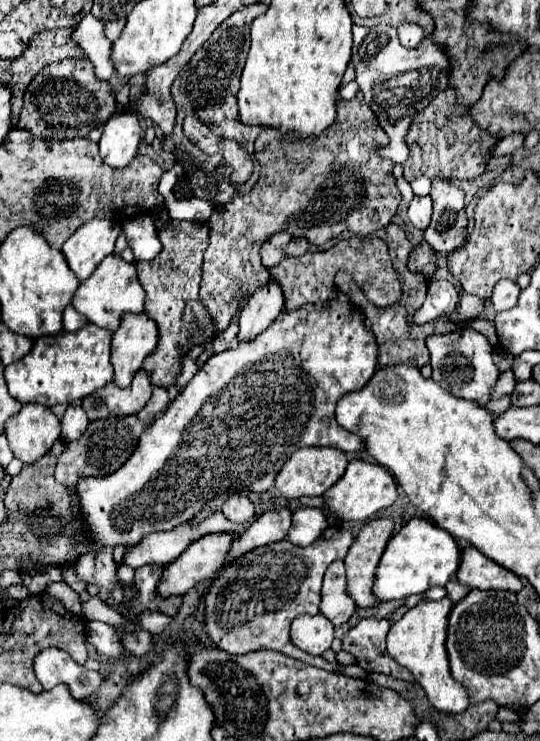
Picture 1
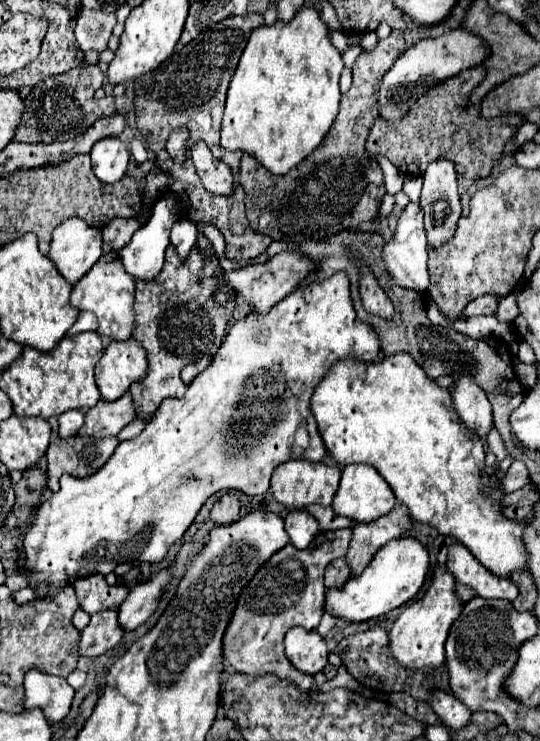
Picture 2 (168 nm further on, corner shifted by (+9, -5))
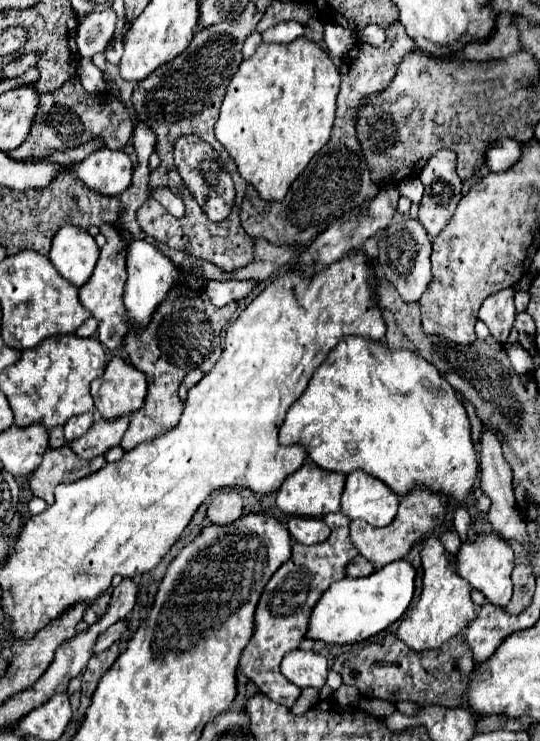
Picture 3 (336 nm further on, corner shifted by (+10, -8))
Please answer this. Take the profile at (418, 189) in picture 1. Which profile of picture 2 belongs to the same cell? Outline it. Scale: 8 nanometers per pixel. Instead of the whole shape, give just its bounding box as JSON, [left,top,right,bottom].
[404,177,422,201]

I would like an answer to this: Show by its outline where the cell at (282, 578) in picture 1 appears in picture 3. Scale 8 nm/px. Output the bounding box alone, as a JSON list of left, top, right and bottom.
[239,528,359,708]

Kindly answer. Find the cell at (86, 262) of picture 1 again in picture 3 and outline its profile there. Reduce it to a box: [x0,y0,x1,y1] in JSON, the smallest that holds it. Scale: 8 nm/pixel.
[49,226,99,288]

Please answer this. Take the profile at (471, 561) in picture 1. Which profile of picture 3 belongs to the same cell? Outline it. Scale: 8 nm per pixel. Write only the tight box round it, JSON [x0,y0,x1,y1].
[457,532,515,606]

